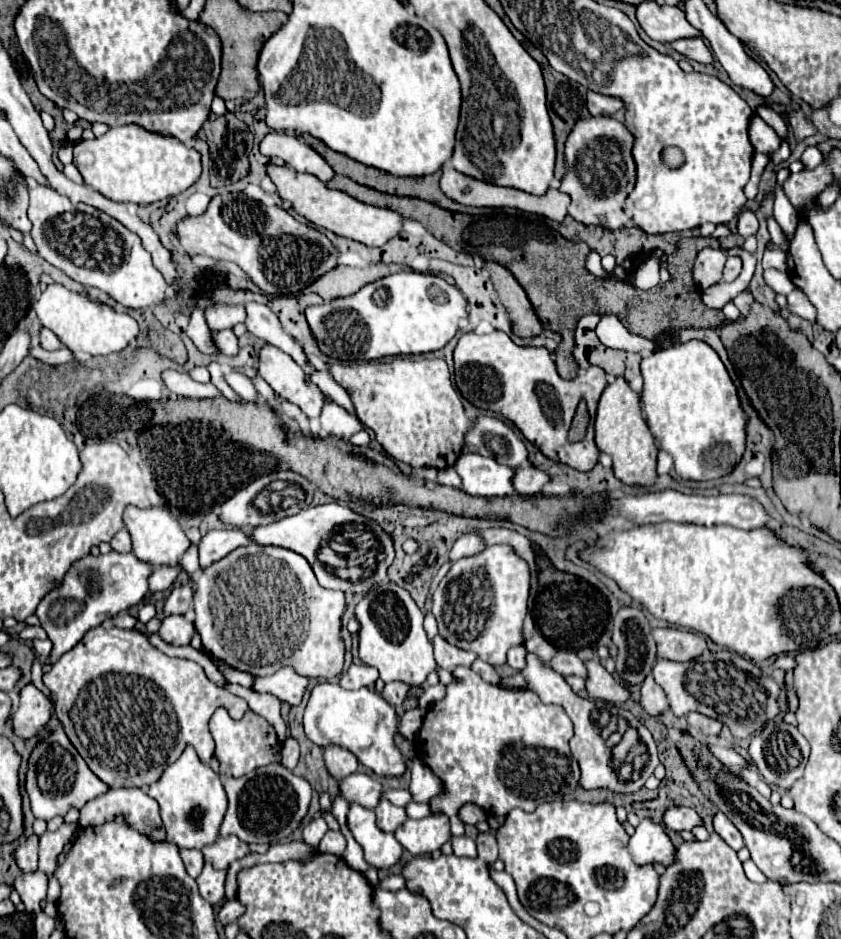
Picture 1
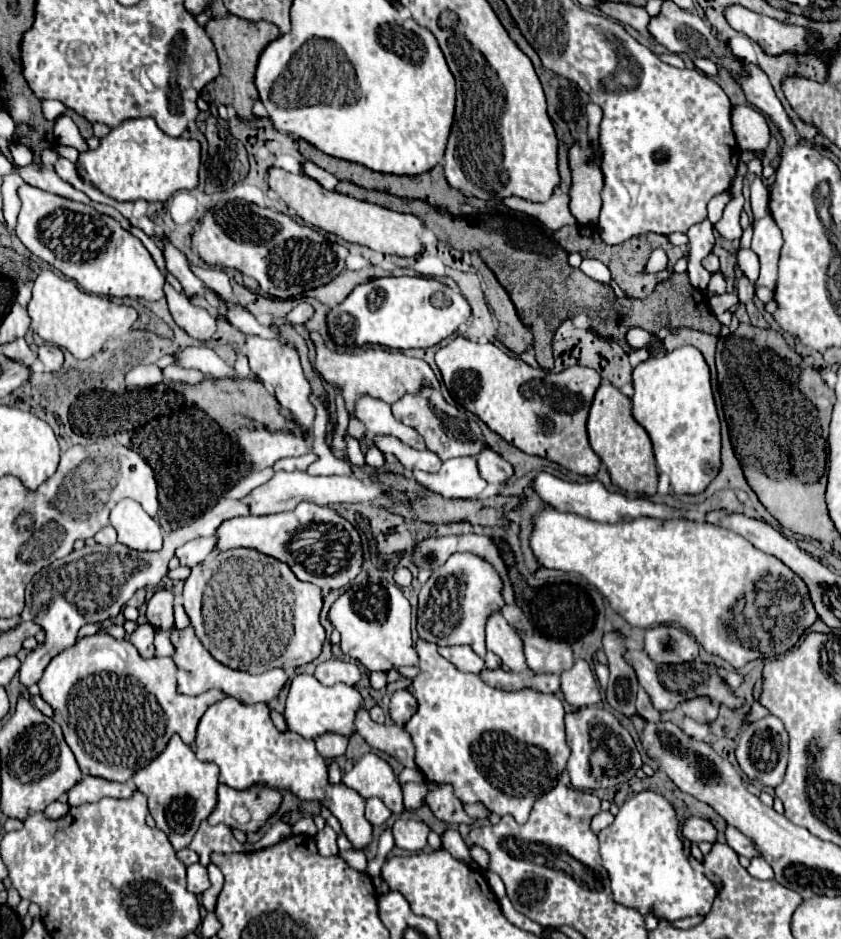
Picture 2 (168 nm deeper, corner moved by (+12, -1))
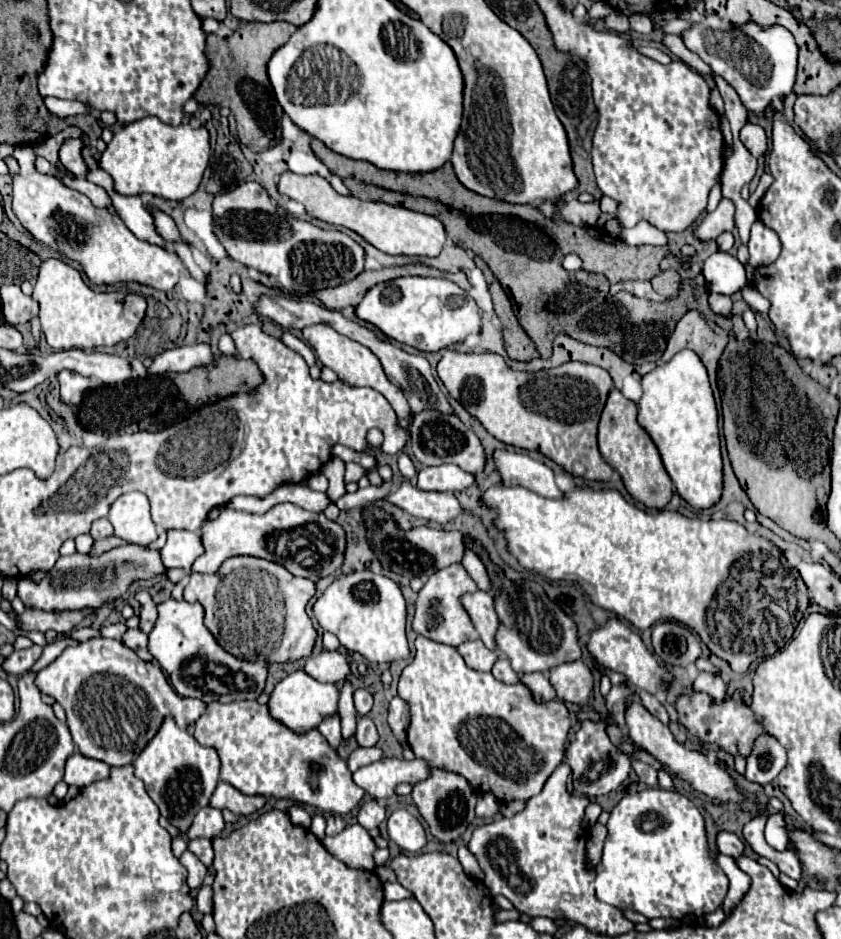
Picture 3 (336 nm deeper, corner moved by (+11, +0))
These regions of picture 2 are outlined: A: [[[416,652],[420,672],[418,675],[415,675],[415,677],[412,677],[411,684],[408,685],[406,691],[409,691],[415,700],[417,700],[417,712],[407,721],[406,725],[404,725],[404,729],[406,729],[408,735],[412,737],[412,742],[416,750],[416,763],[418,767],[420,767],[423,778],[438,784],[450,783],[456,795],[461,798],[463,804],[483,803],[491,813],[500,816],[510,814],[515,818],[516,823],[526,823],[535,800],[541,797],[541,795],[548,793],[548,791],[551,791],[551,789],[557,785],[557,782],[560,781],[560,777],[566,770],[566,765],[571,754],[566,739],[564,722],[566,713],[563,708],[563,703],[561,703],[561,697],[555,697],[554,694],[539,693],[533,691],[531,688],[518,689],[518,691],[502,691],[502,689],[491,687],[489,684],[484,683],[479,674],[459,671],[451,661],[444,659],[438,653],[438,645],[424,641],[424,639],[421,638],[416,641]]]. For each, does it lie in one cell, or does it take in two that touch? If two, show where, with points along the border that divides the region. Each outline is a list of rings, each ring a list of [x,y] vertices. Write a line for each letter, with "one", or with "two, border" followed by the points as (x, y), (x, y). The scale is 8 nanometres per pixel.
A: one

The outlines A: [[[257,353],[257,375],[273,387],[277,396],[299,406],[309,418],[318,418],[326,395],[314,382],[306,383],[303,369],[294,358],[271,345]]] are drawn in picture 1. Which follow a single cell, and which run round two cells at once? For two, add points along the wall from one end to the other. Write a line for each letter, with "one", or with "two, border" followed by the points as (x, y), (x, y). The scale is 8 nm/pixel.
A: one

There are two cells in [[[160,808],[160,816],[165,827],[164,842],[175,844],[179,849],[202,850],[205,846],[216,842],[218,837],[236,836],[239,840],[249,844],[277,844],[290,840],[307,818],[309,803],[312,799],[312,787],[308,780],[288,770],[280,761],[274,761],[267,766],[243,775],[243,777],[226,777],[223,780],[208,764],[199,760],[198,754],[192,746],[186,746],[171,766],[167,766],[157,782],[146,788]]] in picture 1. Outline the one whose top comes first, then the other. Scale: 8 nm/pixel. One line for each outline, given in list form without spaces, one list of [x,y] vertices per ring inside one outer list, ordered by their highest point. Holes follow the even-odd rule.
[[[186,746],[181,757],[167,766],[161,778],[151,783],[146,791],[160,808],[163,827],[167,830],[164,842],[175,844],[179,849],[202,850],[220,837],[220,827],[228,807],[223,780],[208,764],[199,760],[192,746]]]
[[[280,761],[243,775],[223,779],[228,807],[220,827],[220,837],[236,836],[249,844],[277,844],[290,840],[307,818],[309,803],[312,799],[312,787],[308,780],[288,770]]]

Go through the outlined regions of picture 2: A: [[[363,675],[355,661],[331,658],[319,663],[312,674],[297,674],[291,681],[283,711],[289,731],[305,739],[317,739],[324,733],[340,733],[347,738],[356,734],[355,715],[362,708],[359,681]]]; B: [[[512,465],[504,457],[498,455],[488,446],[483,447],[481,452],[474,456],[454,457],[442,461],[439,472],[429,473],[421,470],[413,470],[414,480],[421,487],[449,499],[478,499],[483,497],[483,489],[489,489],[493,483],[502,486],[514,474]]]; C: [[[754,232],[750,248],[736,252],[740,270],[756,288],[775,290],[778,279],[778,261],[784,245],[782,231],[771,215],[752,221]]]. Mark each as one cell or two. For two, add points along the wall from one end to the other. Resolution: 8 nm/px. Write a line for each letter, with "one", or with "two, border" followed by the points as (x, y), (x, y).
A: two, border (311, 674), (323, 685), (344, 682), (358, 687)
B: two, border (474, 456), (478, 472), (490, 485)
C: two, border (750, 247), (756, 255), (759, 264), (759, 274), (755, 284)

